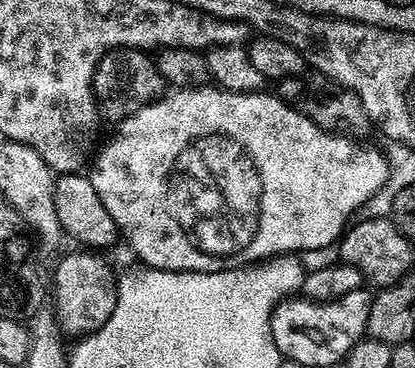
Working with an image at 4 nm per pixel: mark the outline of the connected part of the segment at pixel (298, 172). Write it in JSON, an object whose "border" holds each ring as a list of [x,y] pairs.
{"border":[[[219,87],[176,89],[159,101],[142,107],[131,117],[125,117],[119,122],[118,129],[120,134],[117,137],[99,146],[90,176],[94,191],[98,191],[98,199],[102,199],[106,211],[110,211],[110,219],[114,219],[119,236],[128,240],[129,247],[144,260],[143,264],[149,269],[168,269],[172,273],[217,273],[223,269],[243,269],[282,253],[299,255],[306,249],[335,246],[345,232],[352,212],[355,209],[357,212],[368,196],[375,193],[388,178],[388,160],[379,148],[363,149],[360,146],[363,144],[355,140],[337,137],[334,133],[319,129],[299,108],[286,104],[268,91],[231,93],[229,89]]]}

